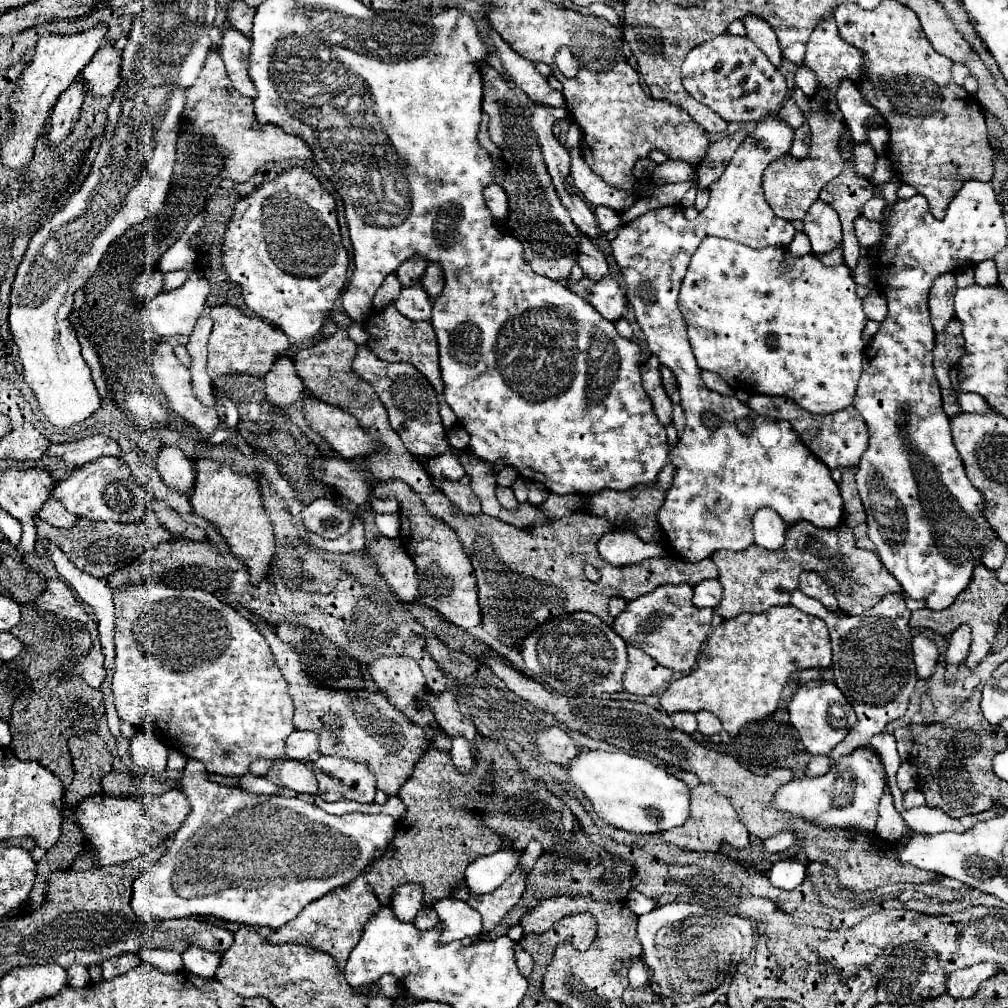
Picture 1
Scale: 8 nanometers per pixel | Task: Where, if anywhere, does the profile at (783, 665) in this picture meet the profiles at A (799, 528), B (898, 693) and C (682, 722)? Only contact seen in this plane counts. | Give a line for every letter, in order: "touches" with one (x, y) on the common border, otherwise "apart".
A: touches (756, 613)
B: touches (825, 626)
C: touches (683, 710)

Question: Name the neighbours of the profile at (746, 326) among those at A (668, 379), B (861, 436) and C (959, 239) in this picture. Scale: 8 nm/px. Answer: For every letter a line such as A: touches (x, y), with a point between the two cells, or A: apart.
A: apart
B: touches (799, 405)
C: touches (861, 373)

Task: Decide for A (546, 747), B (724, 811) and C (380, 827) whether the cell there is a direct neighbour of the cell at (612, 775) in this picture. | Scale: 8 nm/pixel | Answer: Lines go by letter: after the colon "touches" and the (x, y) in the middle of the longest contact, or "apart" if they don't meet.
A: touches (574, 758)
B: touches (685, 821)
C: apart

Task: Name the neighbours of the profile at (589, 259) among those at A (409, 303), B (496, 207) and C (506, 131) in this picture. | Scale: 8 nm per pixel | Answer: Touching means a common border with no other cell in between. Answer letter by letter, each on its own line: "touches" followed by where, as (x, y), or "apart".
A: apart
B: apart
C: touches (578, 247)

